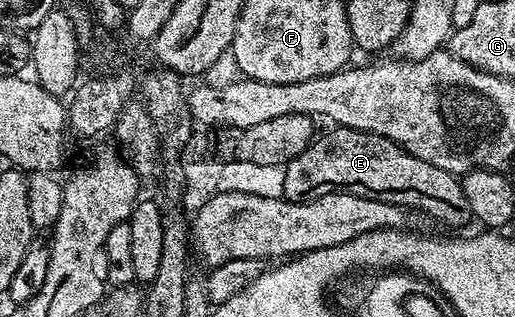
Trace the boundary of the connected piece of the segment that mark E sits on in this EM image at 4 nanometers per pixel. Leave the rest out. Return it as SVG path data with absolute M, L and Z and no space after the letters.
M347 126L330 128L327 134L319 138L317 135L300 156L286 163L285 171L283 195L287 202L304 202L338 191L405 206L410 212L419 210L446 226L466 226L475 221L459 175L444 172L444 168L412 156L392 140L363 130Z

